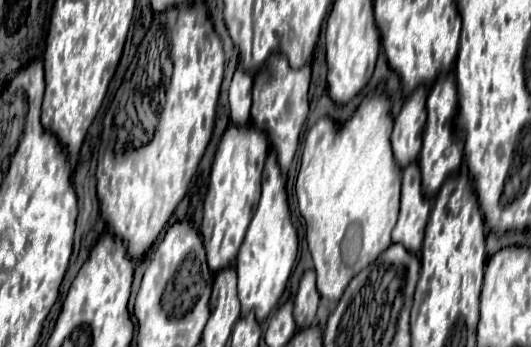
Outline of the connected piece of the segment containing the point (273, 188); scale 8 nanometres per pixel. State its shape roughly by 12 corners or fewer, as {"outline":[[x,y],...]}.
{"outline":[[268,153],[236,259],[242,315],[260,323],[290,279],[298,233]]}

